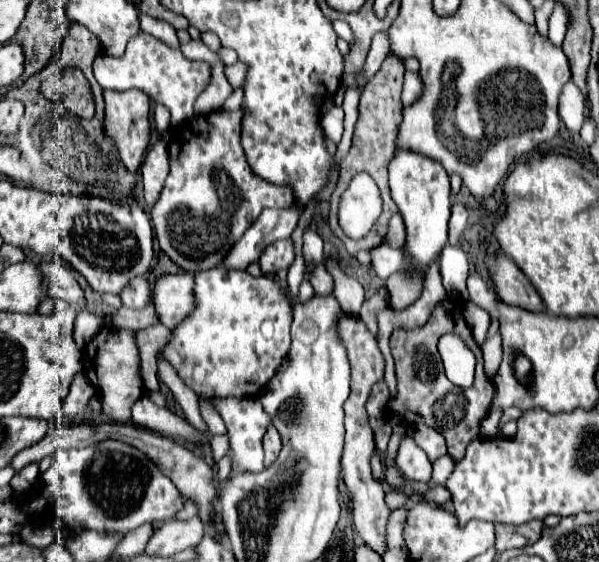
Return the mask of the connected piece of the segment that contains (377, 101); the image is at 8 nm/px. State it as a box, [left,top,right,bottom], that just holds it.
[329,54,403,256]

